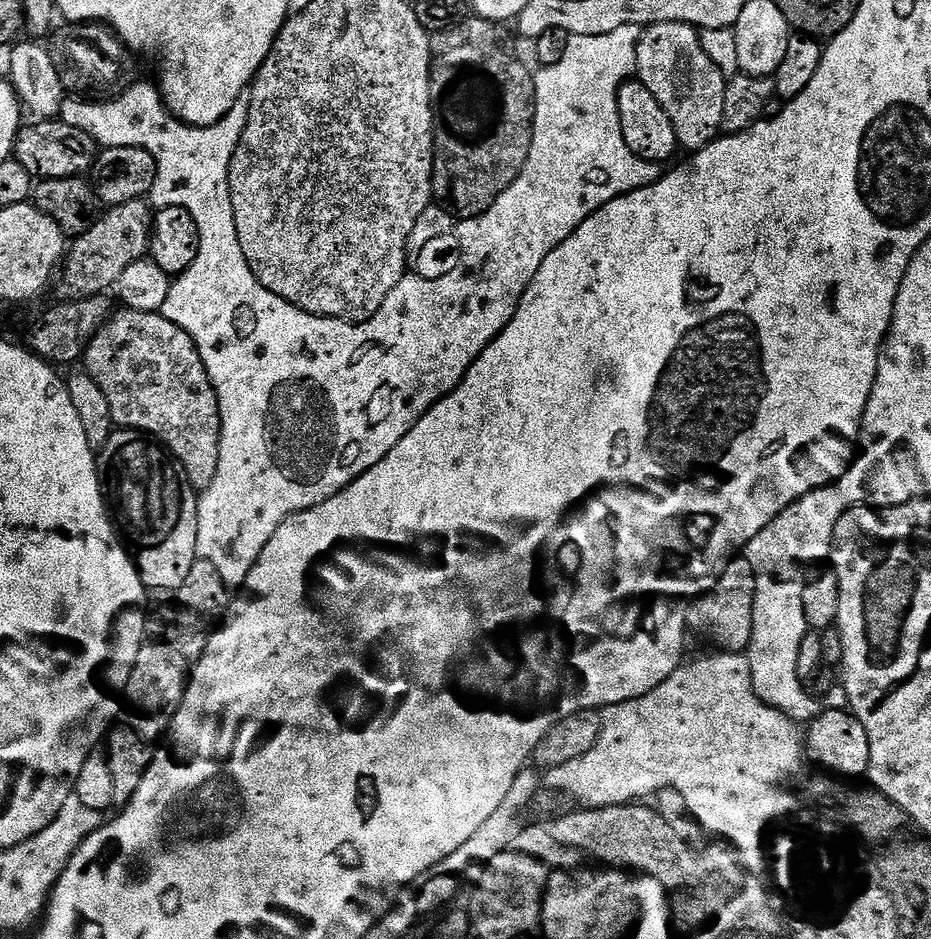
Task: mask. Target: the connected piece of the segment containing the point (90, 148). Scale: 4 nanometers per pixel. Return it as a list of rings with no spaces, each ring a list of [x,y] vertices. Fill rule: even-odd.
[[[59,118],[41,119],[34,124],[25,123],[16,135],[14,159],[37,181],[53,180],[54,178],[83,177],[91,173],[92,163],[98,155],[98,145],[90,134],[80,128],[70,126]]]

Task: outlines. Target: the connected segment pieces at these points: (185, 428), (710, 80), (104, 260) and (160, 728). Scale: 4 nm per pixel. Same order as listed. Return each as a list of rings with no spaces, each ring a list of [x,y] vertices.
[[[121,307],[113,311],[107,322],[94,334],[82,357],[82,368],[90,378],[94,378],[94,382],[98,382],[98,390],[106,394],[113,425],[145,433],[159,441],[174,457],[193,489],[203,490],[210,486],[218,470],[220,407],[196,343],[190,334],[186,334],[186,330],[174,326],[174,322],[170,322],[160,312]]]
[[[662,22],[647,25],[641,31],[636,47],[635,75],[658,98],[658,106],[666,110],[666,118],[674,122],[677,145],[685,153],[701,152],[722,132],[722,105],[726,99],[728,80],[712,61],[700,41],[701,33],[691,24]]]
[[[142,199],[122,202],[122,206],[107,209],[103,215],[93,220],[90,230],[71,241],[58,276],[59,295],[63,299],[84,300],[88,296],[99,296],[115,289],[122,270],[148,256],[148,239],[152,237],[154,215],[150,204],[148,209],[148,204],[147,199]]]
[[[145,642],[140,645],[138,658],[134,658],[134,666],[130,670],[128,685],[122,693],[126,701],[126,716],[128,712],[127,727],[149,742],[155,742],[159,736],[161,739],[172,725],[172,715],[184,697],[190,675],[190,661],[176,649],[175,643],[160,643],[164,642]]]

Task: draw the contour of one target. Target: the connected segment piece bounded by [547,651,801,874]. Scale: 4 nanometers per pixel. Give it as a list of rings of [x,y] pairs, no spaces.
[[[721,651],[718,656],[704,656],[701,660],[692,660],[681,663],[679,668],[662,682],[662,686],[654,686],[650,694],[642,694],[642,698],[634,698],[630,702],[618,702],[611,704],[609,708],[603,709],[602,719],[604,725],[600,731],[598,742],[594,750],[590,750],[582,758],[574,758],[574,762],[566,762],[562,766],[551,769],[547,773],[548,780],[560,792],[565,792],[568,796],[573,796],[577,800],[577,805],[585,808],[605,808],[615,804],[630,804],[639,801],[641,798],[655,797],[656,792],[663,788],[673,788],[678,790],[688,806],[689,813],[701,825],[705,833],[714,835],[721,841],[727,842],[734,849],[739,861],[753,874],[760,874],[765,871],[765,863],[760,859],[760,851],[757,848],[757,836],[760,827],[770,816],[784,812],[789,809],[790,801],[784,792],[779,790],[779,781],[784,772],[788,772],[796,764],[796,736],[801,729],[797,721],[791,720],[786,714],[774,710],[770,705],[764,704],[758,698],[758,694],[752,685],[752,671],[747,655],[734,652]]]

